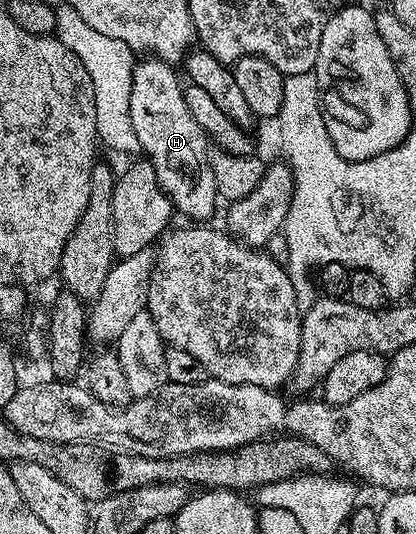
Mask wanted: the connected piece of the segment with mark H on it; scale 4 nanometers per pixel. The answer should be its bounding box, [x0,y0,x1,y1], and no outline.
[130,58,218,222]

